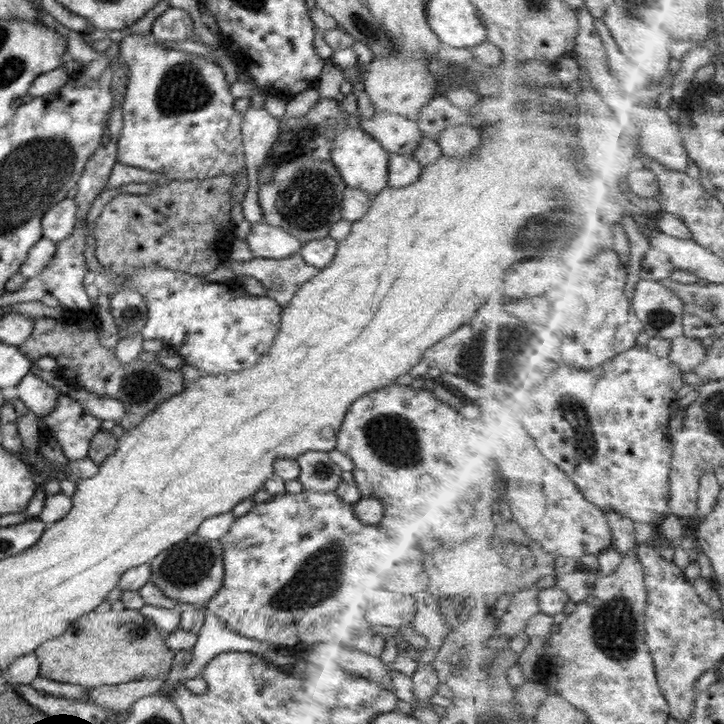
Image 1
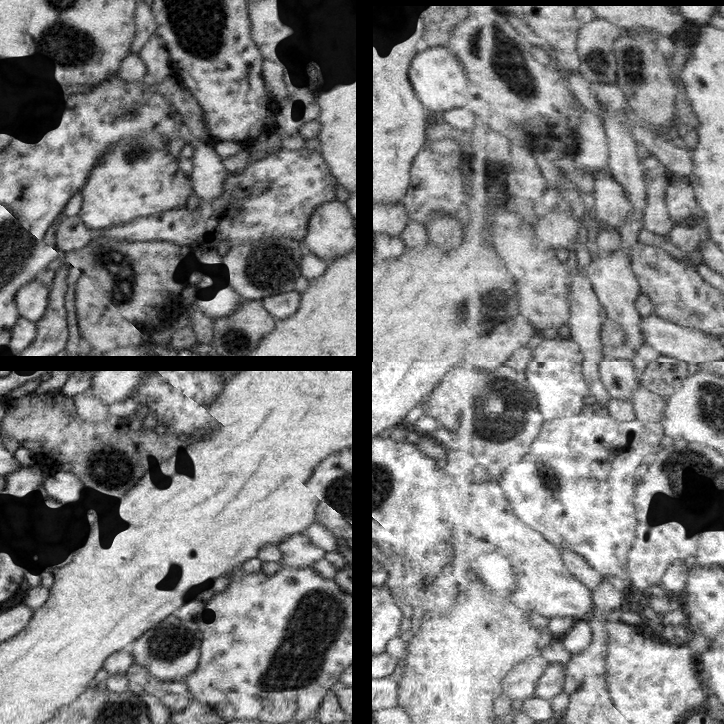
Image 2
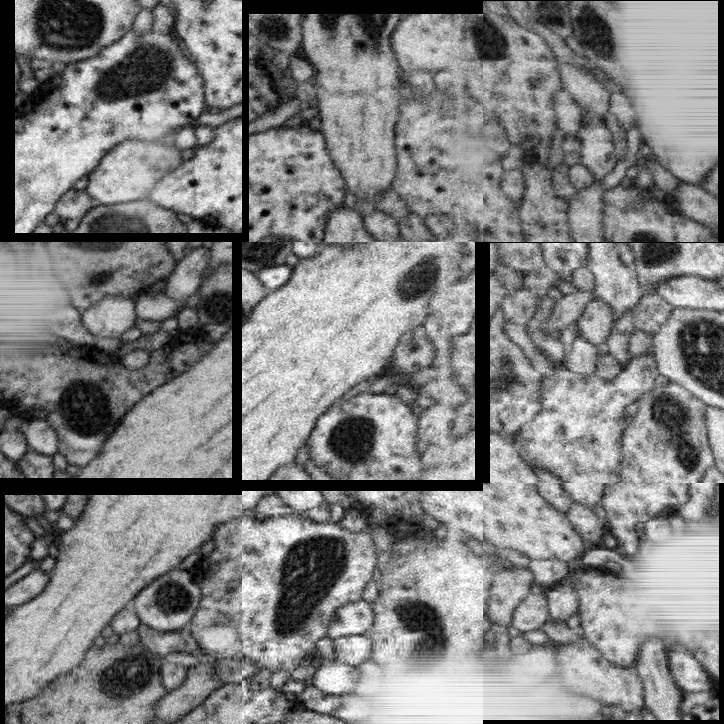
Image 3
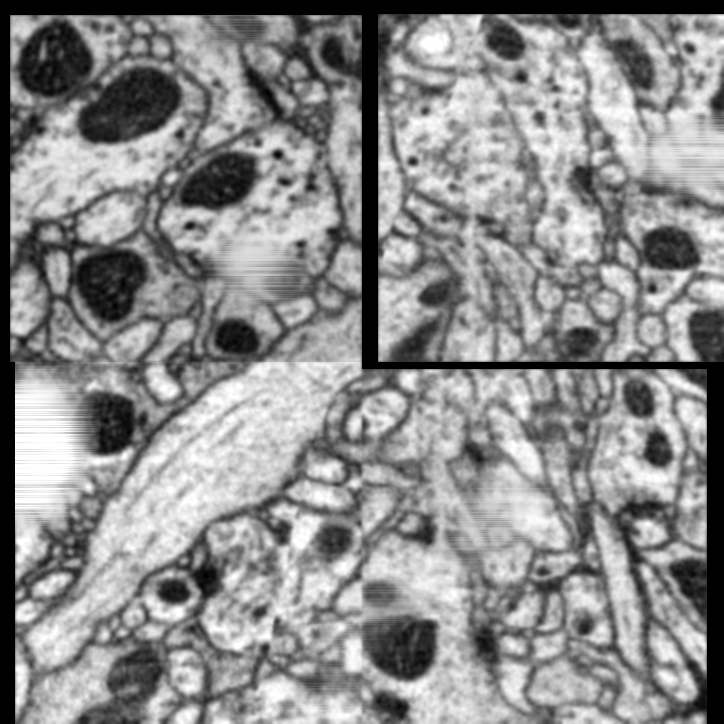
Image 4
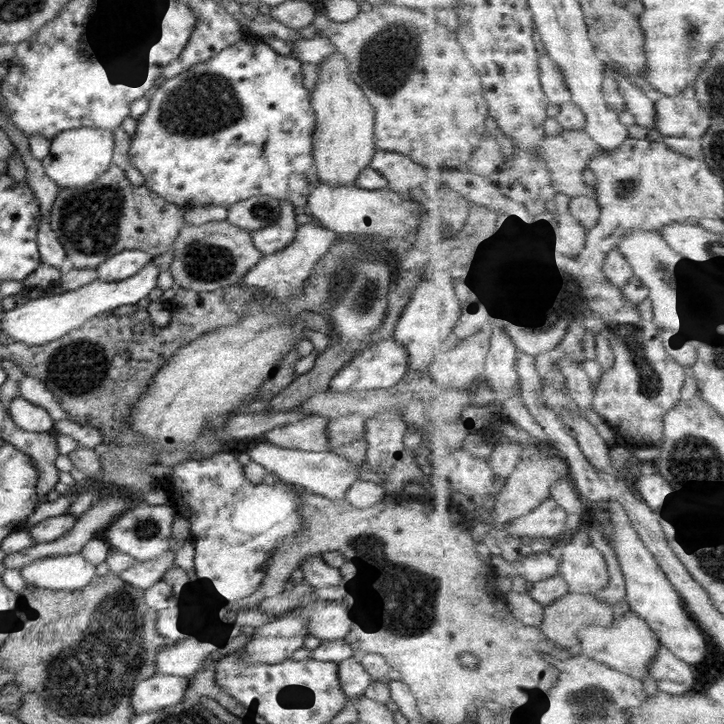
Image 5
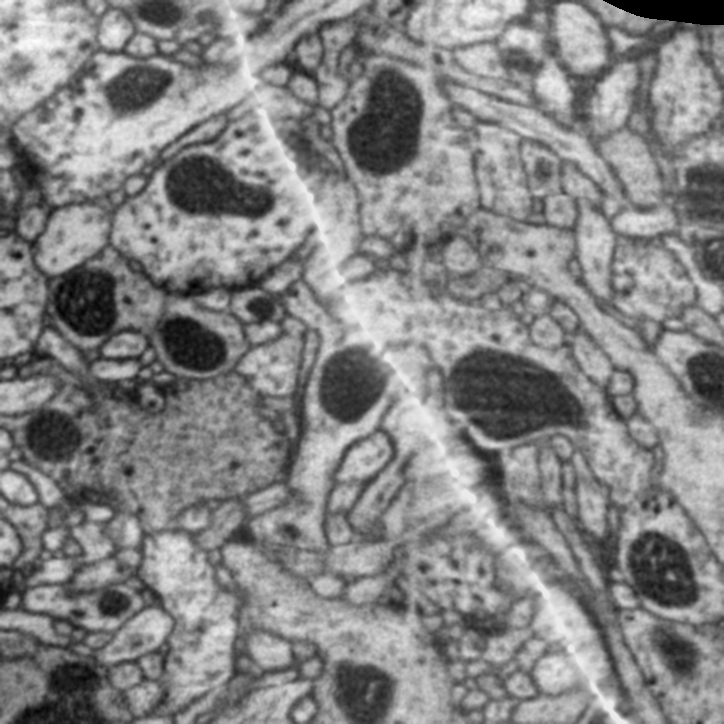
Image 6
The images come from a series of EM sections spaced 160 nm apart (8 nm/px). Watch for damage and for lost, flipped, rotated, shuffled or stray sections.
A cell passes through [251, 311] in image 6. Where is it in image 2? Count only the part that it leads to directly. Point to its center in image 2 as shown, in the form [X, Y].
[268, 267]

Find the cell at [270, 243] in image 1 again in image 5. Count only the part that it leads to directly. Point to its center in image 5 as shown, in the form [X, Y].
[37, 322]

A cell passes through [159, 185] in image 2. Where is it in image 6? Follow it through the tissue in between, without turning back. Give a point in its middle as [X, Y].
[74, 233]

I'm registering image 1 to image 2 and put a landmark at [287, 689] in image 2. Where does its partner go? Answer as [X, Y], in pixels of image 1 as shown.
[307, 607]

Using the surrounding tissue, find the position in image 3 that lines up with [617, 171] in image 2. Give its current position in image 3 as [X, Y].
[583, 116]

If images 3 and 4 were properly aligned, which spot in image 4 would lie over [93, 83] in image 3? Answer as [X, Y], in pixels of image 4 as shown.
[83, 120]

